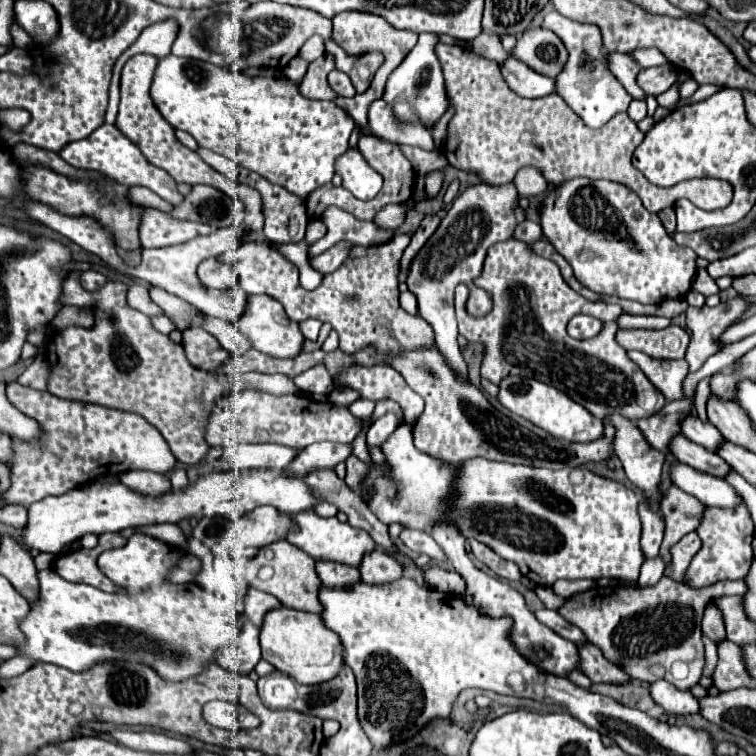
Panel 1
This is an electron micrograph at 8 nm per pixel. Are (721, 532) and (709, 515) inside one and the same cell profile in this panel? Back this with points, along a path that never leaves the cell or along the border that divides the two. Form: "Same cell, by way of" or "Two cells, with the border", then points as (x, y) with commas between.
Same cell, by way of (713, 525)

